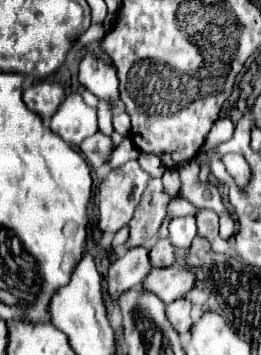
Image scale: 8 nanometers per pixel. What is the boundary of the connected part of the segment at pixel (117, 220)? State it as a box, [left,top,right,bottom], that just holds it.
[99,161,149,231]

